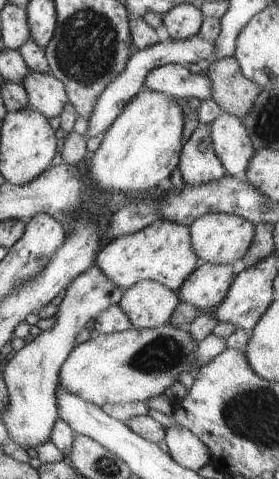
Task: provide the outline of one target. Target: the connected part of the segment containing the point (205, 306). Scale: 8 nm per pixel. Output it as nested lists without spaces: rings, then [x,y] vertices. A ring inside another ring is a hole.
[[[199,263],[181,285],[181,301],[210,312],[225,298],[235,274],[234,265]]]

